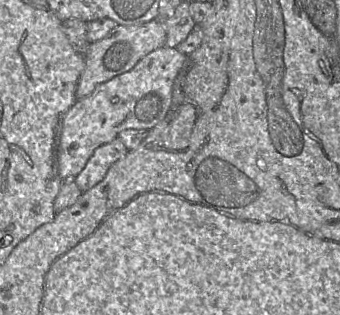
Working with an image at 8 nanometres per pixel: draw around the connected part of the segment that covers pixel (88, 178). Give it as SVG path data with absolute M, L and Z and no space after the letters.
M118 137L95 149L84 169L74 178L81 192L84 193L100 183L110 167L123 158L127 151Z

